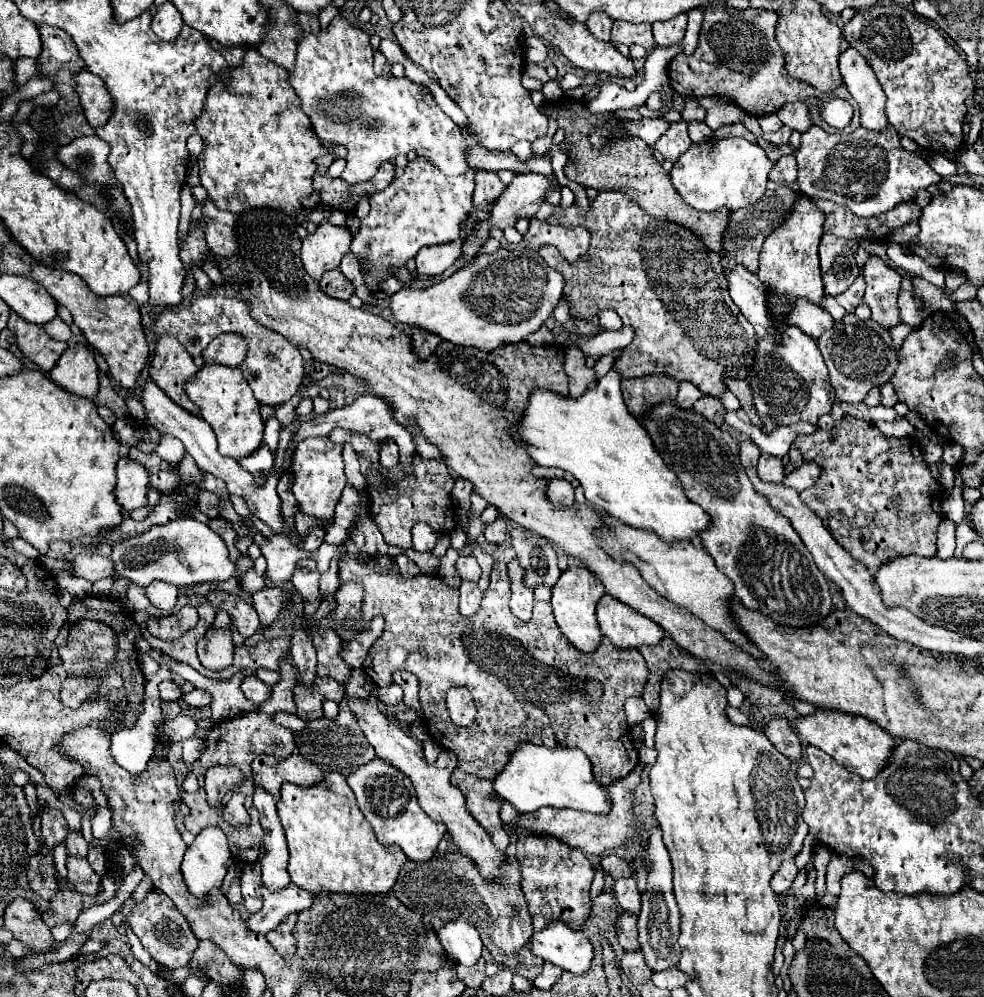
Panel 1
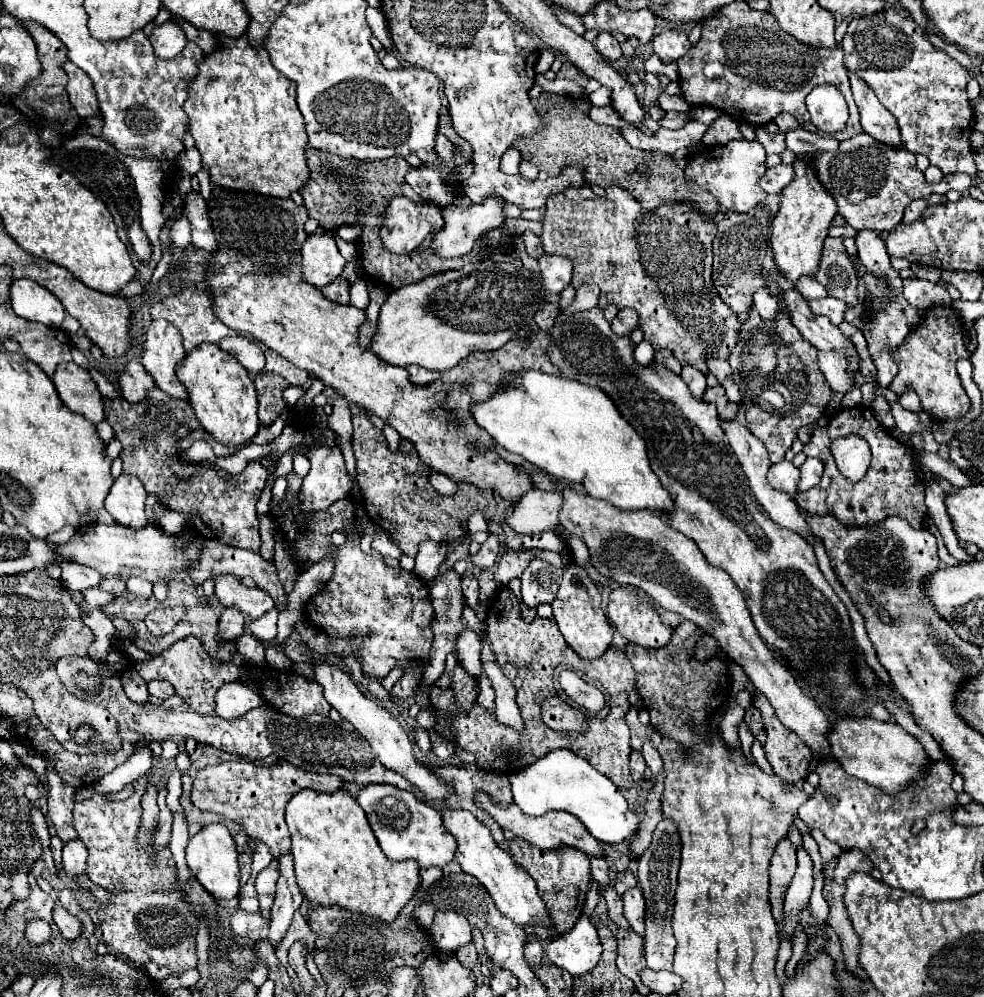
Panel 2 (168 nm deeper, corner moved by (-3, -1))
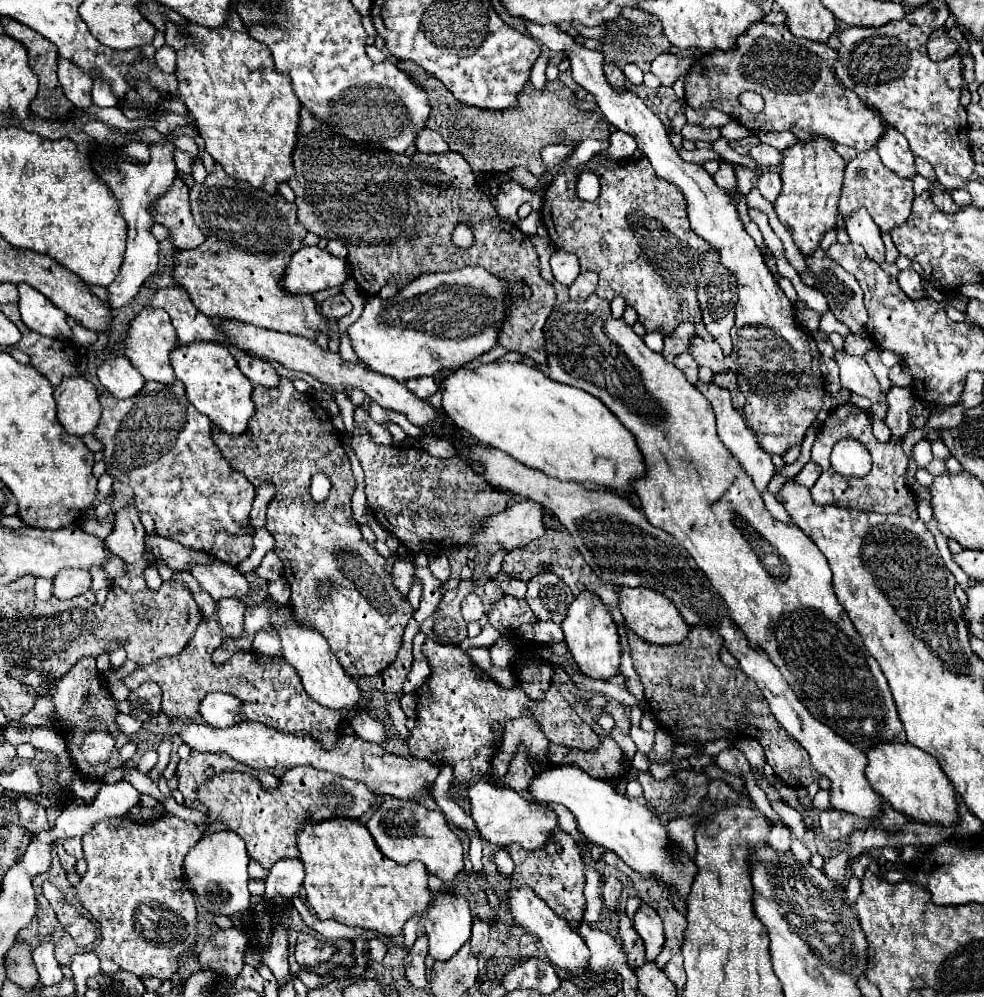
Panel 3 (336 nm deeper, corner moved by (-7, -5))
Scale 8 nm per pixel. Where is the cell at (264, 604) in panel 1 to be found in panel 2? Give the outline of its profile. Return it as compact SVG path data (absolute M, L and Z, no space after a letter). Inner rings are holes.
M218 575L214 581L214 593L222 605L236 607L240 609L242 615L250 619L258 619L274 607L274 601L270 595L266 595L258 587L252 587L252 589L244 587L242 583L238 583L234 575Z

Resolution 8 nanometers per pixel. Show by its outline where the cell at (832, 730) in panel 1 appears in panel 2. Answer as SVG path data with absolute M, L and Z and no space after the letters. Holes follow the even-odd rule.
M872 717L838 719L832 723L832 729L826 733L826 737L834 759L842 765L842 769L848 775L858 777L868 785L882 789L888 795L898 793L904 783L912 781L918 773L930 767L930 757L926 755L920 741L912 737L908 731L904 731L894 719L890 721L878 721Z

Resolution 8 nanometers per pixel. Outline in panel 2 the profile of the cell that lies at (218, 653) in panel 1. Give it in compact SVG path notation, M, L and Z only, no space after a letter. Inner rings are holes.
M234 607L224 609L220 613L220 619L218 619L218 641L220 641L220 645L224 641L238 639L242 633L244 633L244 615Z

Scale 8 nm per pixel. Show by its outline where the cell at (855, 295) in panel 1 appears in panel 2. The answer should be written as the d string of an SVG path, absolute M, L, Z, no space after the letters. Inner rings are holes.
M824 297L824 299L816 299L816 301L808 301L810 309L814 315L824 315L828 317L834 325L840 325L844 321L844 313L848 309L848 305L844 305L844 301L836 301L832 297Z

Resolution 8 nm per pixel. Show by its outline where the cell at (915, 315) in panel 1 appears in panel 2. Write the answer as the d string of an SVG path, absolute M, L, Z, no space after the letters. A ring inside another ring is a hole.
M904 279L904 297L918 311L926 311L936 305L952 305L952 299L946 289L942 289L938 283L930 283L924 279Z

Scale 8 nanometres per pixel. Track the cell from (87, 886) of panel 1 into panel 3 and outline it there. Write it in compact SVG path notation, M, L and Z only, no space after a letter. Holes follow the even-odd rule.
M72 837L72 839L62 839L62 847L68 855L74 855L76 859L82 859L82 839L80 837Z

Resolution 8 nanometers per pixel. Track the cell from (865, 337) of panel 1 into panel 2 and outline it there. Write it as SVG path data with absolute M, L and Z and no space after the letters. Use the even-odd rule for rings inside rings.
M818 351L818 365L830 385L830 389L842 397L856 385L856 375L848 373L848 361L844 361L844 353L836 351Z

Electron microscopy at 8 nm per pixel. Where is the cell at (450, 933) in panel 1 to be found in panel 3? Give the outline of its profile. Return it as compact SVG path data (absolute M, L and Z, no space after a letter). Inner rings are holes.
M436 893L426 915L428 955L434 961L446 961L470 939L472 913L466 897Z

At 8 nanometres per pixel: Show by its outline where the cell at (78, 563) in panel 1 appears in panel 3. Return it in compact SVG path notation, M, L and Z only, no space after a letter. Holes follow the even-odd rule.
M64 569L64 573L56 573L52 579L52 595L62 601L72 599L90 589L90 585L90 573L84 573L82 569Z

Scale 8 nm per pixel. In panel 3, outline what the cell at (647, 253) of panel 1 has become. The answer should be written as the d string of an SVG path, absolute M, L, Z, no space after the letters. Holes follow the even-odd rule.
M594 155L586 165L576 169L564 169L548 187L542 207L542 223L548 229L552 243L558 249L574 253L580 261L582 271L598 273L598 295L606 301L612 301L614 295L622 295L630 307L638 311L640 323L652 331L662 329L670 335L676 325L690 321L704 339L712 339L702 323L700 303L696 299L696 281L700 277L700 255L710 251L708 243L702 237L696 237L690 229L688 213L684 209L682 193L654 175L654 169L646 157L624 159L624 161L606 161L602 155ZM580 169L596 169L600 177L600 195L596 201L586 203L576 197L576 177Z

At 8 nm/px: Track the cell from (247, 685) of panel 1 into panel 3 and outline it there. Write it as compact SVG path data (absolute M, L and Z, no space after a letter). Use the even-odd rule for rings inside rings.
M210 693L200 701L198 713L206 725L228 729L238 721L240 699L230 697L228 693Z

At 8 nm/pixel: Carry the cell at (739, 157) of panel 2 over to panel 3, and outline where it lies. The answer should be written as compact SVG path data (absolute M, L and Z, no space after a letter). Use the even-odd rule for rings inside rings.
M756 145L750 149L750 155L756 159L758 165L768 165L768 167L776 167L782 161L780 151L772 149L770 145Z

